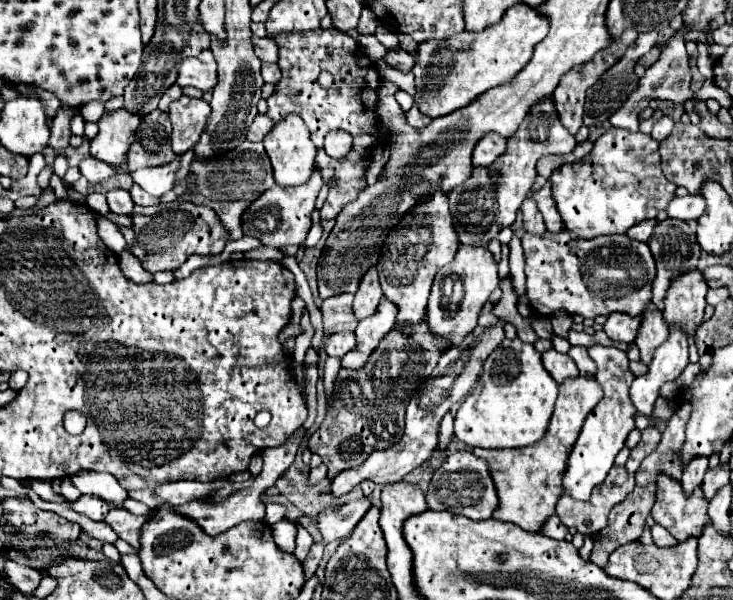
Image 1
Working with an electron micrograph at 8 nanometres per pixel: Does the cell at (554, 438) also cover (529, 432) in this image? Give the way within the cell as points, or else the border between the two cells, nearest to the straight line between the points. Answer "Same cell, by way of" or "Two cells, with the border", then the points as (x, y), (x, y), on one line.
Two cells, with the border (471, 449), (475, 447), (523, 449), (523, 447), (539, 442), (548, 429), (559, 394), (559, 385)

